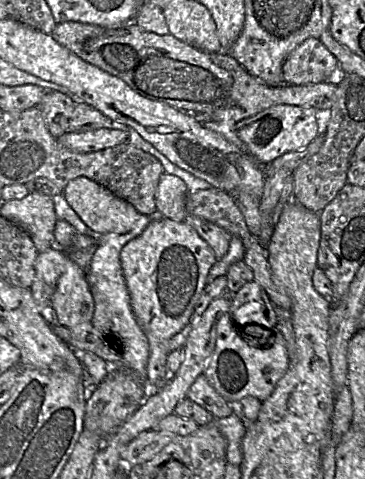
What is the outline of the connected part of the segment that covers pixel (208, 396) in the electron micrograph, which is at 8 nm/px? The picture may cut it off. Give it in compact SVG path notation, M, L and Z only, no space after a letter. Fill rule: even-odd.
M205 374L196 378L189 388L187 399L210 412L215 419L227 418L234 414L228 401L209 384Z

